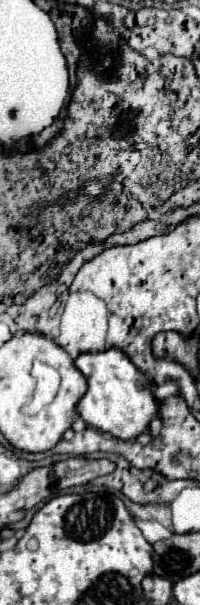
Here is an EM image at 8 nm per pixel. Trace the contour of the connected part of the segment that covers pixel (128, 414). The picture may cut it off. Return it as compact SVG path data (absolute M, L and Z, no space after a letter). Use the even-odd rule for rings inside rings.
M117 348L81 354L75 366L87 378L87 394L79 402L81 418L95 430L109 432L119 440L135 440L139 434L149 430L149 424L159 416L159 404L153 396L153 384L137 366Z

